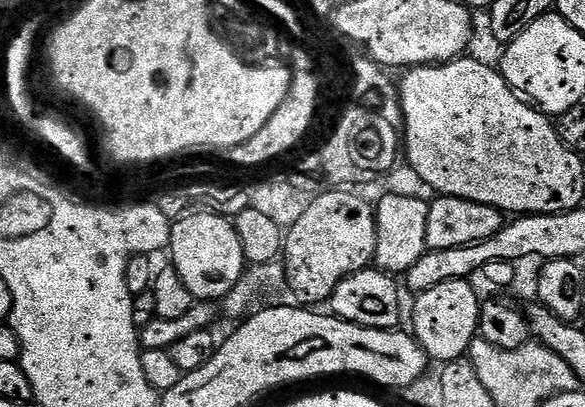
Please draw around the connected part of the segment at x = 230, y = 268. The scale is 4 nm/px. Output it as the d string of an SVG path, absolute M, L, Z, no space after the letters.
M195 211L177 218L170 227L169 253L174 260L171 261L172 268L180 275L180 279L184 279L184 287L188 287L188 291L192 291L198 301L221 302L222 298L228 295L228 291L236 287L236 283L248 269L244 247L240 247L240 235L236 235L233 220L221 217L218 213Z

